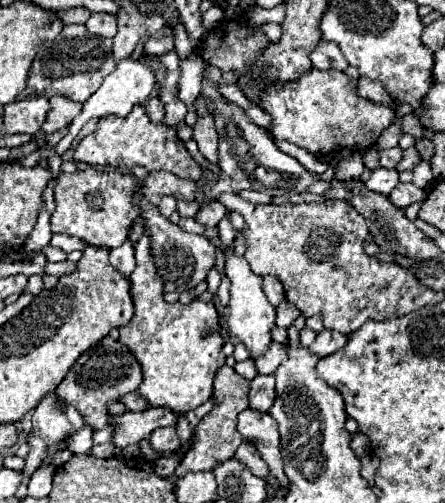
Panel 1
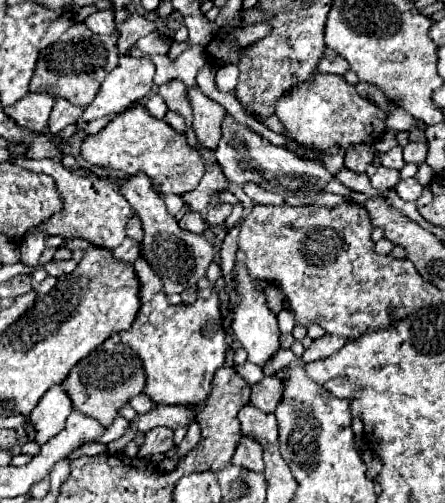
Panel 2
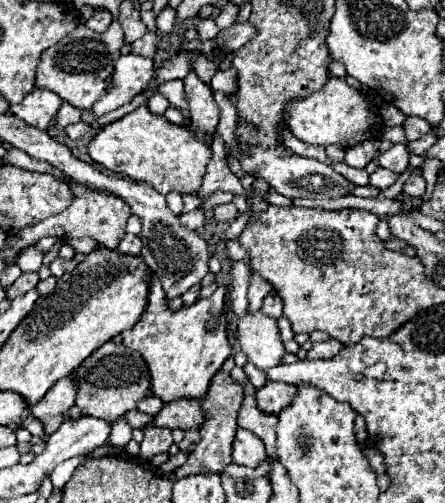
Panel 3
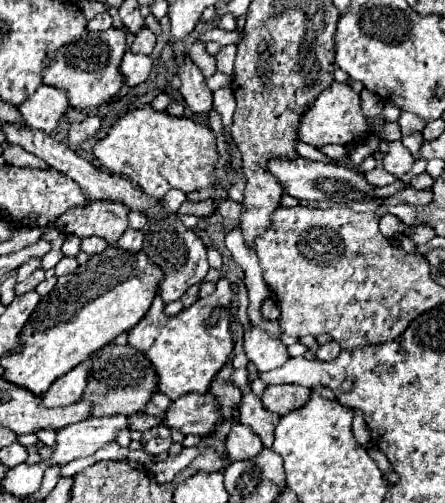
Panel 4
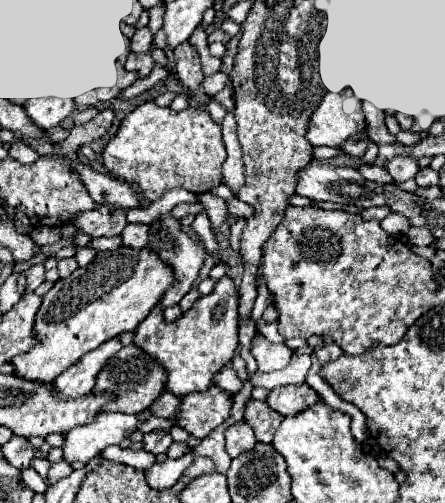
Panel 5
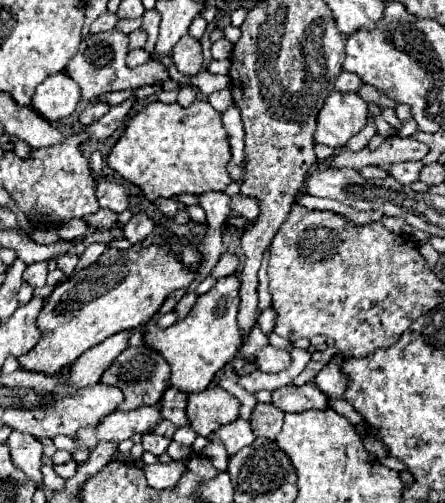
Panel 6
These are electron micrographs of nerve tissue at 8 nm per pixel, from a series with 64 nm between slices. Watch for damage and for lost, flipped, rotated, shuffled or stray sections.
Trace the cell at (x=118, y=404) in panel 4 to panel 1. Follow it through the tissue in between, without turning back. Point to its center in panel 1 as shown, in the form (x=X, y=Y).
(x=105, y=373)

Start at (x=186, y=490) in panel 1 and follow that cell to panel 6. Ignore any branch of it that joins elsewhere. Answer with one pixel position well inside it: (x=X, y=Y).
(x=220, y=492)

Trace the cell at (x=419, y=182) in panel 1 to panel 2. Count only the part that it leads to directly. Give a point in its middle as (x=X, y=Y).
(x=425, y=175)

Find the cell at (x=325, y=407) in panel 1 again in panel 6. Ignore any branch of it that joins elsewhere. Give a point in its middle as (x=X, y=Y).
(x=341, y=488)

